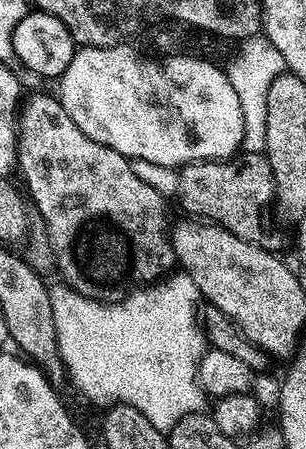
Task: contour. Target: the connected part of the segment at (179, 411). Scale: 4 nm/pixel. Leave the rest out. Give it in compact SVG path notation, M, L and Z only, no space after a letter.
M186 274L168 275L166 278L160 279L158 282L152 282L146 286L139 286L130 294L123 297L122 300L108 302L106 300L94 300L78 291L76 288L68 286L66 283L59 282L51 288L51 305L53 306L53 322L55 323L55 338L59 341L59 357L63 360L66 379L71 380L71 384L84 396L87 400L92 400L95 404L107 404L106 406L114 406L117 404L128 404L137 410L141 410L145 414L145 418L149 418L149 422L153 422L153 426L164 430L170 430L178 426L181 418L185 418L194 412L204 411L203 399L205 393L202 384L199 383L199 363L203 359L205 351L205 332L201 327L201 297L197 286L193 282L193 278L189 278Z

